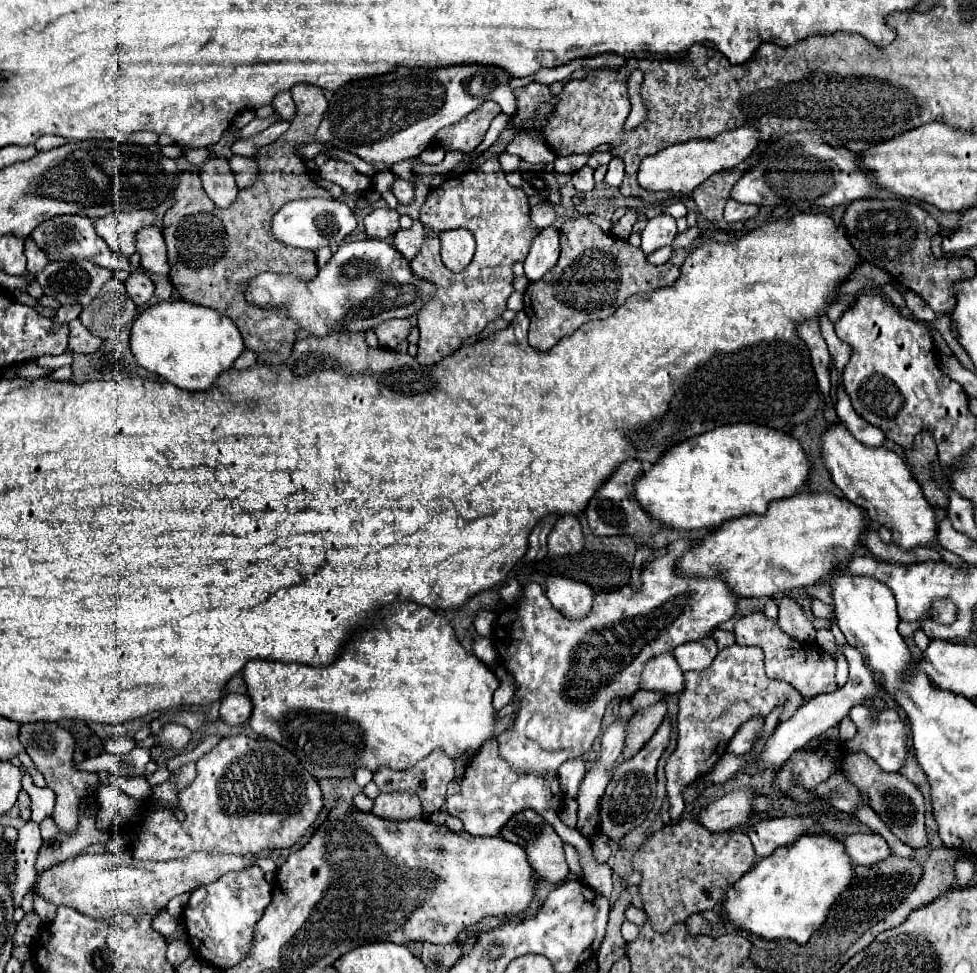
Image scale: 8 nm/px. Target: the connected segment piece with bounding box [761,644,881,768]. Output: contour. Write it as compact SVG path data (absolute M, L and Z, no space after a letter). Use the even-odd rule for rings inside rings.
M849 644L845 646L845 656L847 656L847 662L849 662L849 680L843 688L835 690L835 692L829 692L829 694L817 694L815 698L811 698L807 704L803 704L787 722L781 722L775 730L775 734L767 740L765 744L765 750L761 754L761 760L763 760L763 766L771 766L771 768L777 768L781 766L793 752L801 750L809 740L813 740L815 736L823 734L827 728L831 726L837 726L851 710L851 706L855 704L863 704L865 700L873 698L875 694L881 692L881 684L873 678L873 674L867 670L867 666L863 664L863 658L861 654L851 648Z

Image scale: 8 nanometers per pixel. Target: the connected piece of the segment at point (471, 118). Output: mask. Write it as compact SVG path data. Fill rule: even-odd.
M485 102L457 124L441 128L435 140L445 152L469 154L483 142L483 136L497 114L501 114L501 108L497 108L493 102Z

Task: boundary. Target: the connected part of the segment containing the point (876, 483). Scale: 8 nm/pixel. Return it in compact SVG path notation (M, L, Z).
M845 424L831 426L823 440L823 460L833 482L841 488L847 500L865 508L871 520L879 522L893 534L893 542L903 550L925 548L937 538L935 510L925 500L921 486L915 482L907 464L887 448L867 448L857 442Z

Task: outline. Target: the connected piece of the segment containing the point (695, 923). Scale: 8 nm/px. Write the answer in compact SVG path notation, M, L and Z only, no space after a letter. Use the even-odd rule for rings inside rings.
M693 914L689 916L689 920L685 922L685 926L689 928L691 936L699 936L699 934L707 934L707 930L711 930L711 926L707 924L707 920L701 914Z

